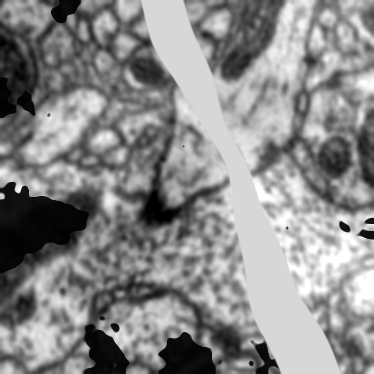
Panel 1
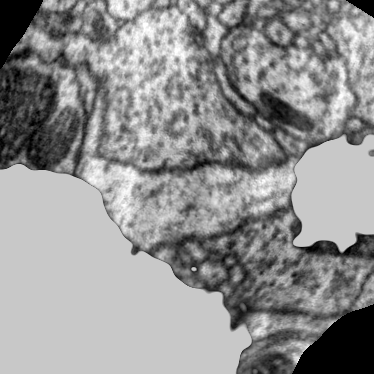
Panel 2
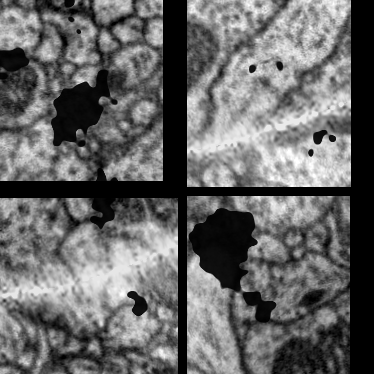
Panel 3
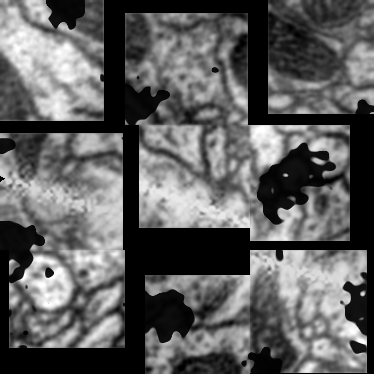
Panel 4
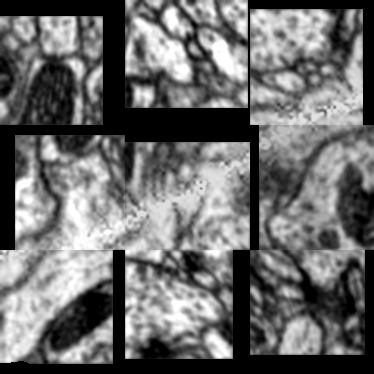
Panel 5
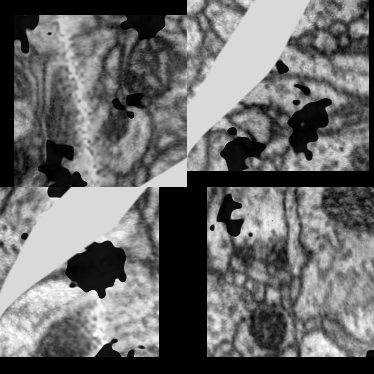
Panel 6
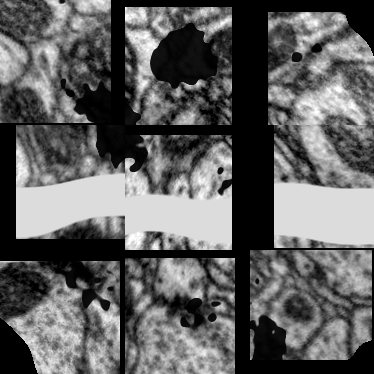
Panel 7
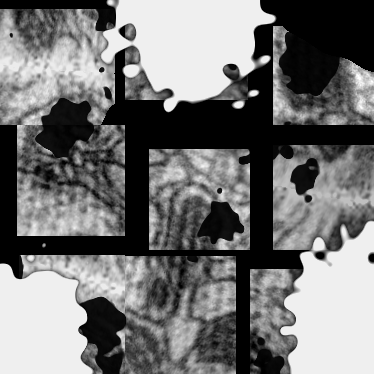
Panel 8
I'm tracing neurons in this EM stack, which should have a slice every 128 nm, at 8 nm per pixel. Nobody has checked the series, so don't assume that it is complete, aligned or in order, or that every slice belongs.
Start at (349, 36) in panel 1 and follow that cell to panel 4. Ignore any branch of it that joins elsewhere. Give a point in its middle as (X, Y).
(320, 347)

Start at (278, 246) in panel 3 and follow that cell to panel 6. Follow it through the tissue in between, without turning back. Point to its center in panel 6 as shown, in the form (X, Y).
(326, 43)

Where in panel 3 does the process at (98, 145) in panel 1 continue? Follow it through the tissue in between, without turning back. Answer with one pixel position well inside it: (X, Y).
(111, 135)

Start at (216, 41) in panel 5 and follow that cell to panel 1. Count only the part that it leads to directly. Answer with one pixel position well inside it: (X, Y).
(218, 24)

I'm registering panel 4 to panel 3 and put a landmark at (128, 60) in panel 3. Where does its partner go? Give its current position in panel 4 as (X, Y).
(265, 159)

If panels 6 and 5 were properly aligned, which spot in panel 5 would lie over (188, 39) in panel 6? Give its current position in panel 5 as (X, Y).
(196, 73)

